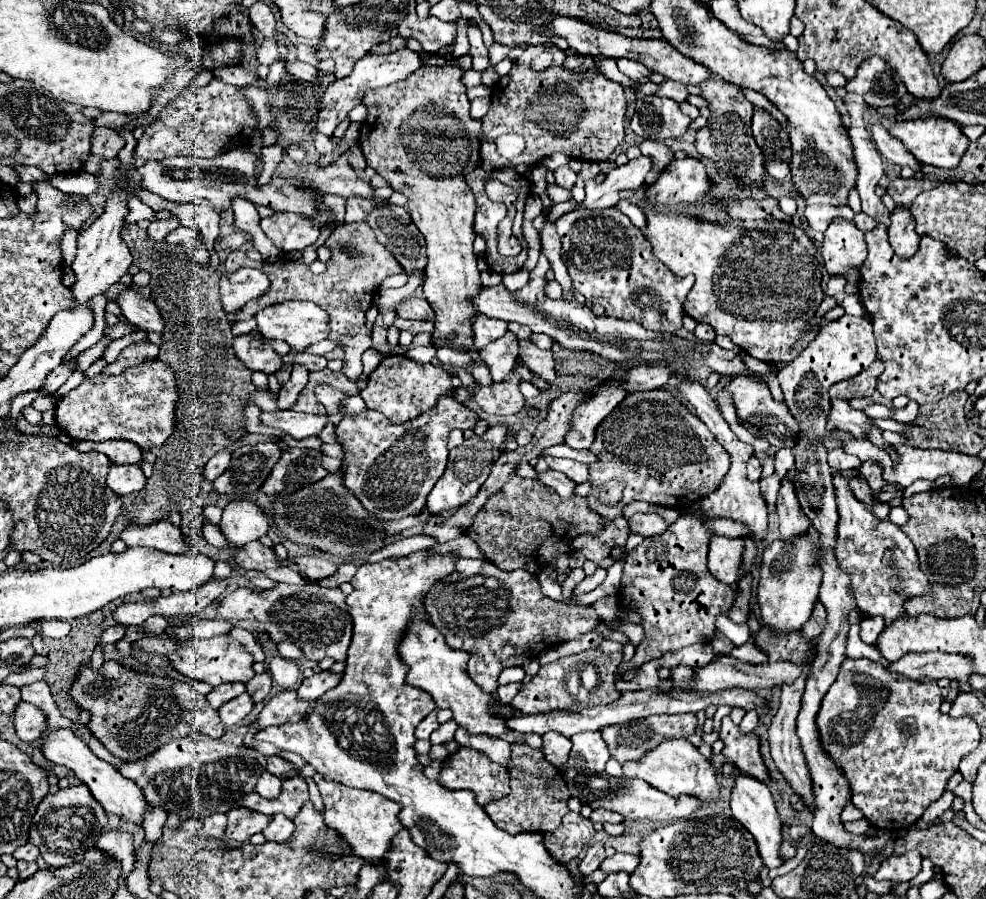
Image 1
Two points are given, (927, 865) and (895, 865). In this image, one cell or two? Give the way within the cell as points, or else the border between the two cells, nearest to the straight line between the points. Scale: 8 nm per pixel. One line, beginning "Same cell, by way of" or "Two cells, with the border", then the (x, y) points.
Two cells, with the border (909, 882), (914, 877), (916, 877), (918, 873), (921, 871), (921, 863), (923, 859)

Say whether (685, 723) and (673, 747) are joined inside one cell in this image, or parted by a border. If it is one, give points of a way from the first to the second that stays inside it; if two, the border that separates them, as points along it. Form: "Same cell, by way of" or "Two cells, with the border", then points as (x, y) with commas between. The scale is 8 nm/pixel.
Two cells, with the border (622, 765), (633, 761), (633, 759), (640, 759), (643, 755), (647, 754), (647, 751), (653, 750), (660, 742), (664, 742), (665, 739), (687, 737)

